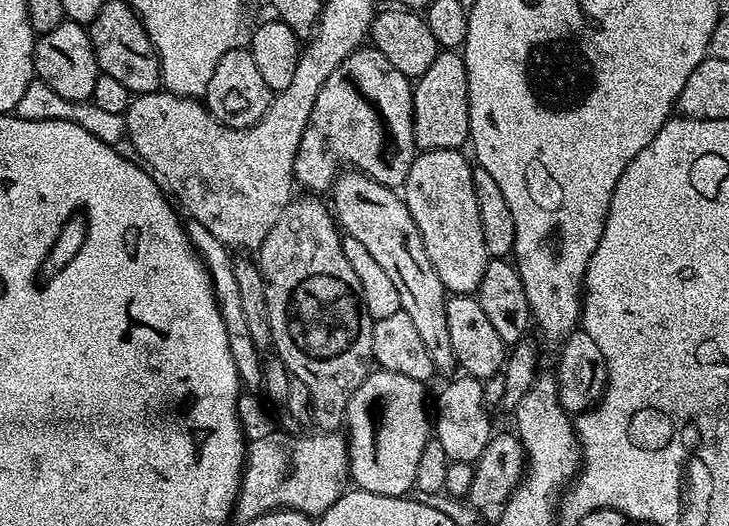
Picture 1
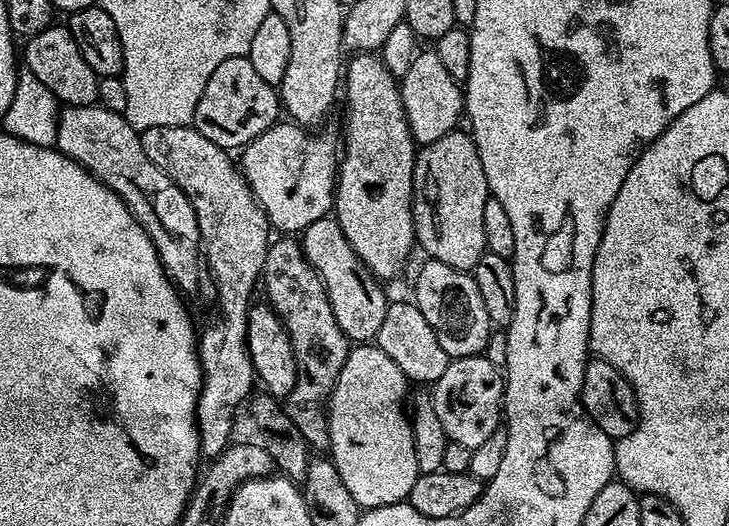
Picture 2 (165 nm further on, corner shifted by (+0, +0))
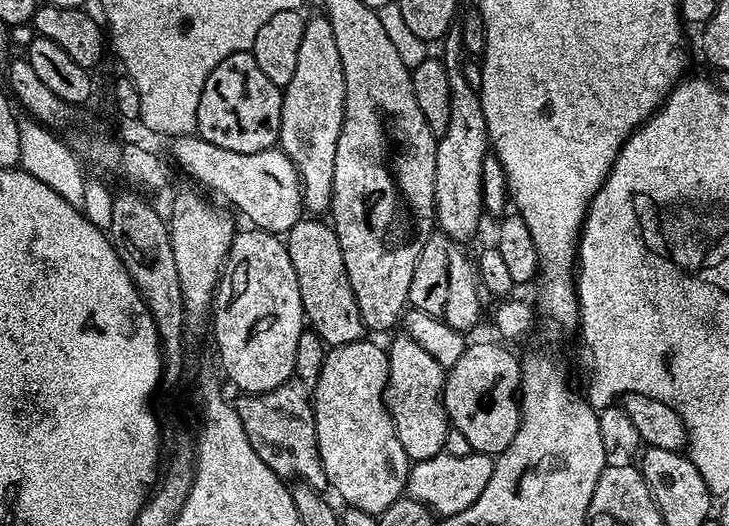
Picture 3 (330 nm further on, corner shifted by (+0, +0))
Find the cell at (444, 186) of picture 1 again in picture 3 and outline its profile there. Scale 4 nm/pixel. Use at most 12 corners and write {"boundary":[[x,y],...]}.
{"boundary":[[459,27],[442,41],[450,123],[436,141],[435,223],[480,228],[489,151]]}

